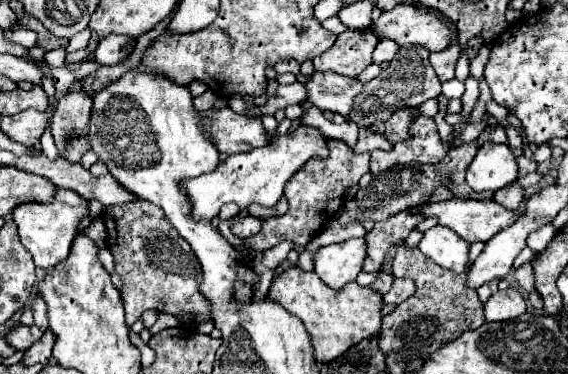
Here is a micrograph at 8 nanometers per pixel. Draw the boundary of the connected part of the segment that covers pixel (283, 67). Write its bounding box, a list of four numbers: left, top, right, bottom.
[274,59,300,75]

